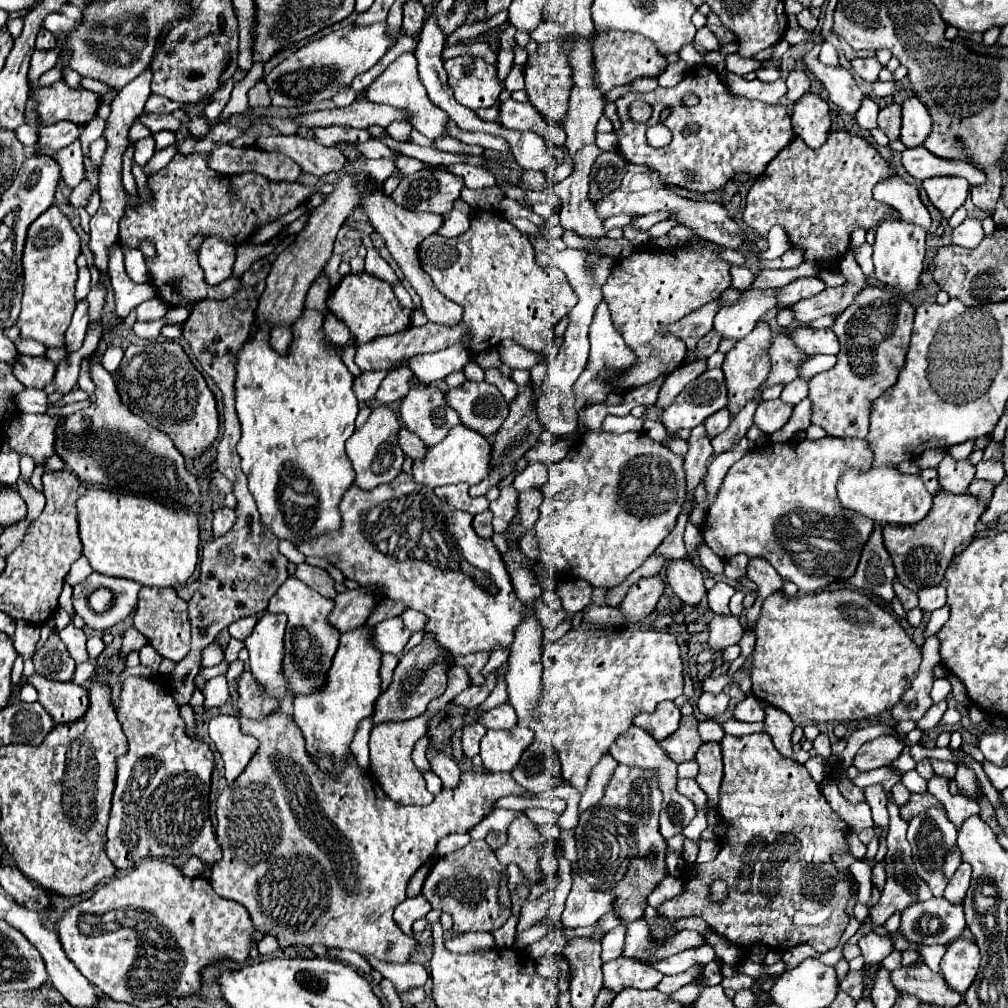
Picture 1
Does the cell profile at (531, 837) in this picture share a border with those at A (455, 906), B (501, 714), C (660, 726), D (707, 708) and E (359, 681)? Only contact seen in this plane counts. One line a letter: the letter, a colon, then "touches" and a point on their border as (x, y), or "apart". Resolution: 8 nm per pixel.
A: touches (499, 860)
B: apart
C: apart
D: apart
E: apart

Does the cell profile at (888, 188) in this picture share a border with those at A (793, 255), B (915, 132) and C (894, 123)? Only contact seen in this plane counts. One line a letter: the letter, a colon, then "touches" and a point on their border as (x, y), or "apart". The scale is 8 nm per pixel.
A: apart
B: apart
C: apart

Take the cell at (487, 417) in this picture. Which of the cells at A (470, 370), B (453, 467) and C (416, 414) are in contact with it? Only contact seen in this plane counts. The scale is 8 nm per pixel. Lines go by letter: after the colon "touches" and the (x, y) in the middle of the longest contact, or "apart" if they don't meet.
A: touches (475, 382)
B: touches (474, 431)
C: touches (452, 408)

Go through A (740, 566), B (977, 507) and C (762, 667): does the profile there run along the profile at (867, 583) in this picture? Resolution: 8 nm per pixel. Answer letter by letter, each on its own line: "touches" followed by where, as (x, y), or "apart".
A: apart
B: touches (888, 552)
C: touches (860, 590)

